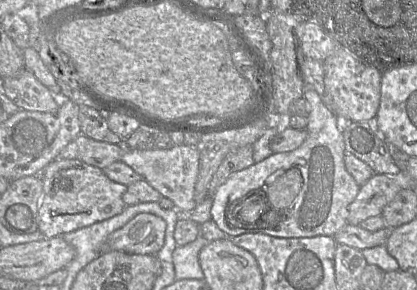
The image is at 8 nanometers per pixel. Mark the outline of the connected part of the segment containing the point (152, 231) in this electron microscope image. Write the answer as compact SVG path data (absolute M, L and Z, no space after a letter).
M140 213L107 237L102 253L119 251L156 255L164 245L165 232L166 222L162 218L151 213Z

